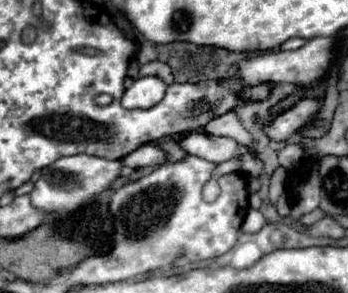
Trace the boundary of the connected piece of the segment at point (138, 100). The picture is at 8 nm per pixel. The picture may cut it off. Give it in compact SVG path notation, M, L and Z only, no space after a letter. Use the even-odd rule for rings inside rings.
M146 76L134 80L130 88L124 90L120 104L124 108L152 108L156 106L166 92L166 84L156 76Z

